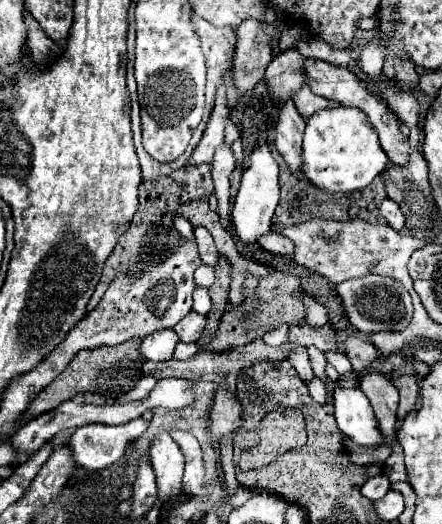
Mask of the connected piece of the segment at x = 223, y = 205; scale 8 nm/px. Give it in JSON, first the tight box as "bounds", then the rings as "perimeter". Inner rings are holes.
{"bounds":[212,145,236,227],"perimeter":[[[230,145],[218,147],[214,159],[212,159],[212,179],[214,179],[214,193],[218,197],[218,211],[220,211],[220,223],[222,227],[230,225],[230,183],[228,177],[234,171],[236,161],[230,151]]]}

